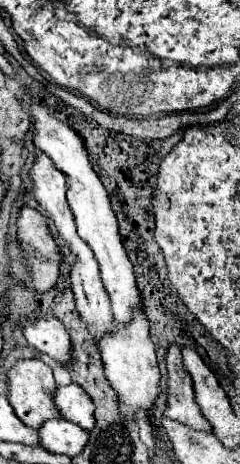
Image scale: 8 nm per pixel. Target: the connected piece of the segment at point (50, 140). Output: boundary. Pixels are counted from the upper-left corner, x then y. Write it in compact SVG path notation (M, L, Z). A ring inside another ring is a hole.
M26 91L22 93L22 99L26 103L30 103L28 113L34 117L34 129L36 129L34 143L36 143L36 147L40 151L44 151L52 159L54 167L58 171L62 171L64 177L66 177L68 203L70 203L70 207L74 211L74 219L76 219L76 225L78 225L78 235L88 243L88 247L96 255L96 261L100 263L100 277L102 277L102 283L104 283L104 287L106 287L106 291L108 291L108 295L112 299L114 317L116 317L118 323L128 325L132 321L132 313L142 309L140 291L136 287L136 277L134 277L132 263L130 263L128 253L126 253L126 249L122 245L122 237L120 237L120 231L118 231L118 221L116 221L116 215L112 211L108 193L106 193L104 185L100 183L98 175L92 171L90 157L86 153L84 141L80 139L80 135L76 135L76 131L68 123L62 123L62 121L54 119L46 107L30 101L30 95Z

